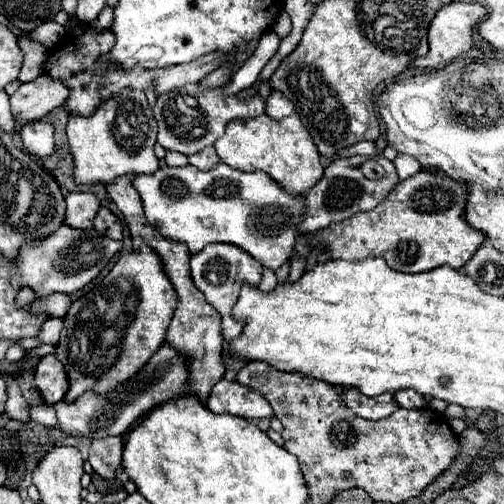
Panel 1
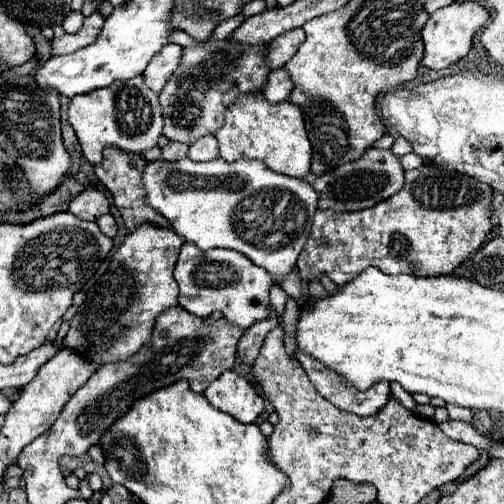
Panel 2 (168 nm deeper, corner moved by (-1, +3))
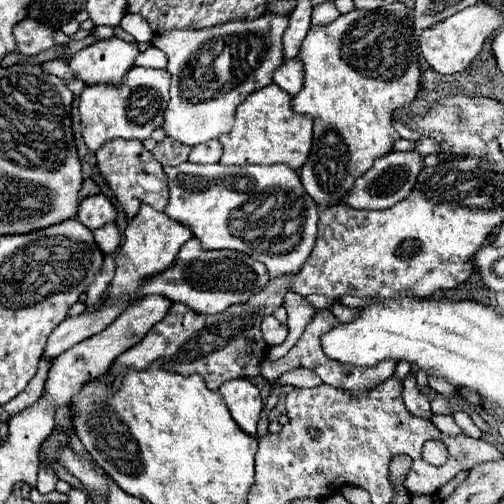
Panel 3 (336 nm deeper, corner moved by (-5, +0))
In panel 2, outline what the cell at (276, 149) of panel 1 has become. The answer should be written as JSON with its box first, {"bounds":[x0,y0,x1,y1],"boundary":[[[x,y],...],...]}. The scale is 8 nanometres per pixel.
{"bounds":[216,93,312,179],"boundary":[[[262,93],[242,95],[242,99],[236,99],[236,103],[230,107],[228,121],[216,131],[216,139],[220,143],[222,159],[228,163],[238,159],[258,159],[264,161],[272,171],[296,179],[308,179],[312,173],[312,147],[304,127],[302,111],[290,101],[272,105],[262,97]]]}

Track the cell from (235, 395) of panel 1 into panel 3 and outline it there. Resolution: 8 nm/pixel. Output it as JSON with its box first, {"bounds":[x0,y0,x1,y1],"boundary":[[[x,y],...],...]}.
{"bounds":[218,378,262,436],"boundary":[[[236,378],[236,380],[224,382],[218,392],[224,398],[236,424],[246,434],[256,436],[256,426],[262,412],[262,400],[260,400],[258,388],[246,378]]]}

